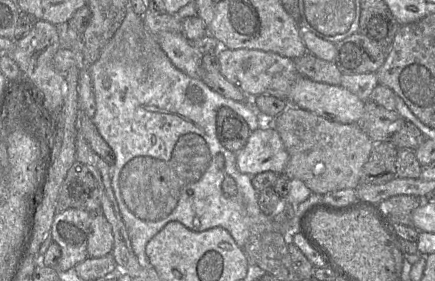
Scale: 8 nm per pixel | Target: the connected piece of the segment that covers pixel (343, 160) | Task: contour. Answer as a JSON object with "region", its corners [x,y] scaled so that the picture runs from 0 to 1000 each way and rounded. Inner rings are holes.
{"region":[[[662,374],[625,431],[662,544],[653,619],[664,637],[692,641],[717,687],[747,690],[786,673],[816,673],[828,651],[832,598],[846,573],[860,505],[821,441],[791,441],[749,423],[676,374]]]}

